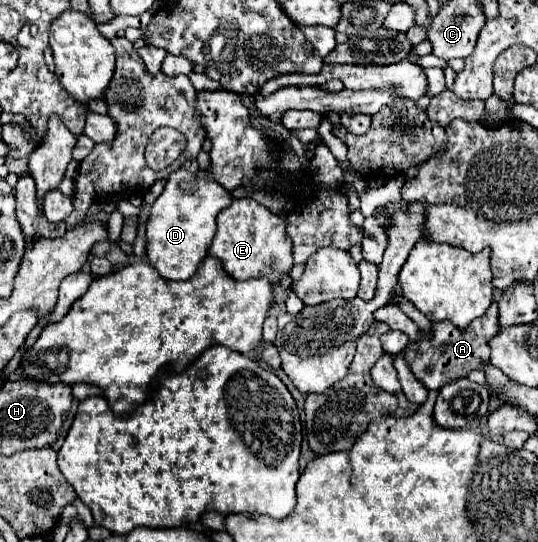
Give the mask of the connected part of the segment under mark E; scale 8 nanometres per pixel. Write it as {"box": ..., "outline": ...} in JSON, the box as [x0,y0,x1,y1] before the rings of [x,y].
{"box":[208,199,292,285],"outline":[[[234,199],[226,209],[222,209],[216,217],[216,235],[210,243],[208,255],[222,261],[224,271],[234,279],[250,279],[250,277],[268,277],[274,285],[278,285],[284,273],[292,269],[292,241],[288,241],[284,219],[254,199]]]}

